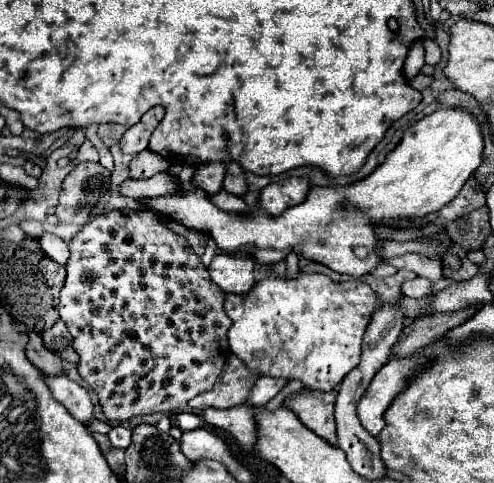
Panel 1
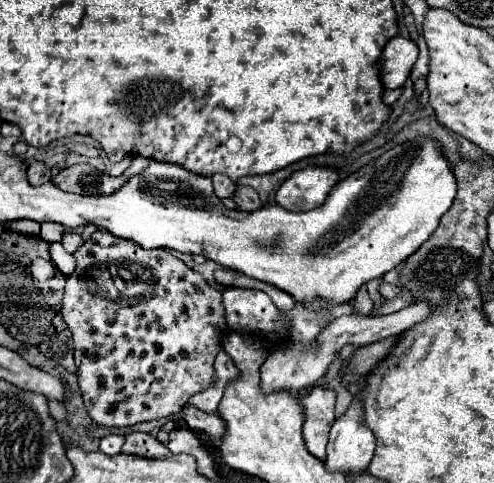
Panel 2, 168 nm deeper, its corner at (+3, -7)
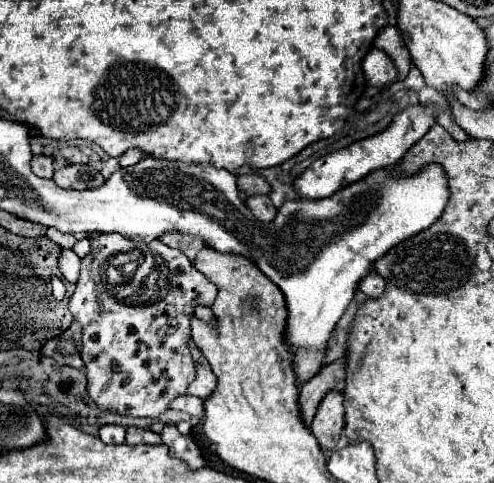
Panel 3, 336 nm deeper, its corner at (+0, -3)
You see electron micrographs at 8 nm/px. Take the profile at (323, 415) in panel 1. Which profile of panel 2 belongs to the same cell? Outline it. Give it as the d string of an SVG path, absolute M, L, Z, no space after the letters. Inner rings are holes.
M311 388L303 396L299 396L301 406L305 410L305 424L303 424L303 438L307 450L315 456L325 460L325 448L331 424L335 422L335 392L329 388Z

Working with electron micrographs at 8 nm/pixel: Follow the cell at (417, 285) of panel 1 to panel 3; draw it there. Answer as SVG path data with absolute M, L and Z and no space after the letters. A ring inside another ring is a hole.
M370 274L366 276L366 280L362 280L362 284L358 286L360 292L364 292L366 296L380 296L384 292L384 280L378 274Z

